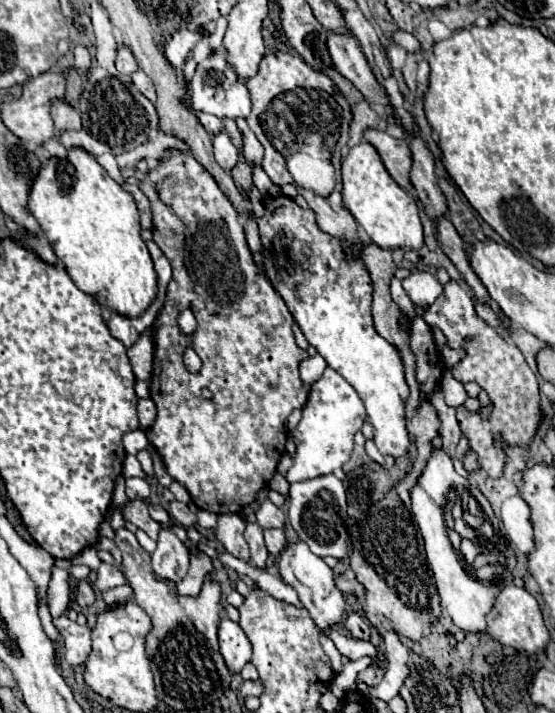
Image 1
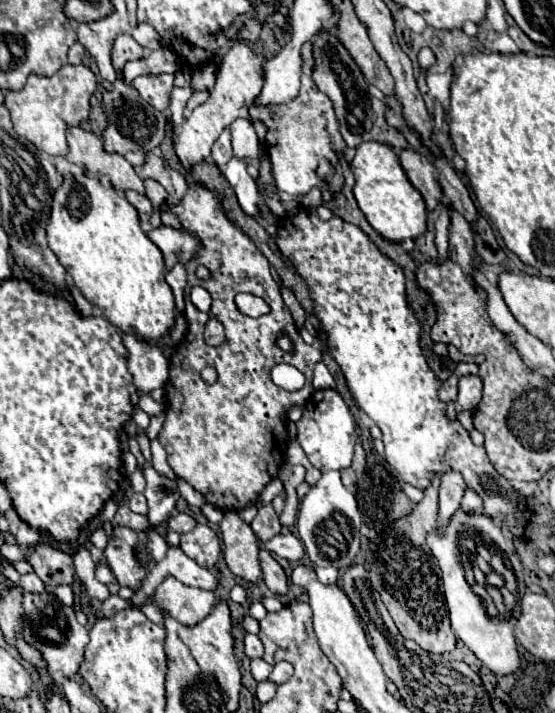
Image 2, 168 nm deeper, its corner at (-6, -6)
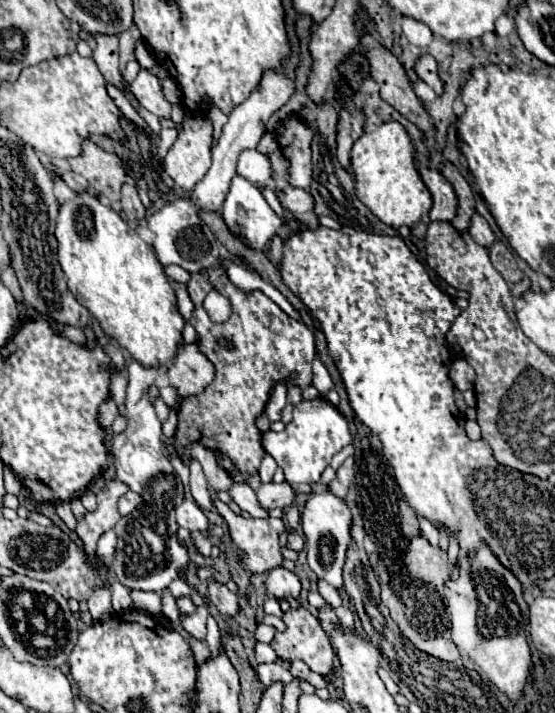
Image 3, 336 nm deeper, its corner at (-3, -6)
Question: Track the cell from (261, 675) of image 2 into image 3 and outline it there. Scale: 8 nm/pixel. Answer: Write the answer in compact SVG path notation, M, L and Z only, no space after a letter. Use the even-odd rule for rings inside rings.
M257 643L255 645L255 659L257 659L257 663L279 661L279 657L275 655L275 651L273 651L273 647L269 643Z

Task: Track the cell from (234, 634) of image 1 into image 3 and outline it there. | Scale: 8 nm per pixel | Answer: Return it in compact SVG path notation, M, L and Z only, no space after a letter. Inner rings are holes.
M259 623L259 625L257 625L257 631L255 631L255 639L257 639L257 641L269 643L269 641L273 639L273 635L275 635L275 627L265 625L265 623Z

